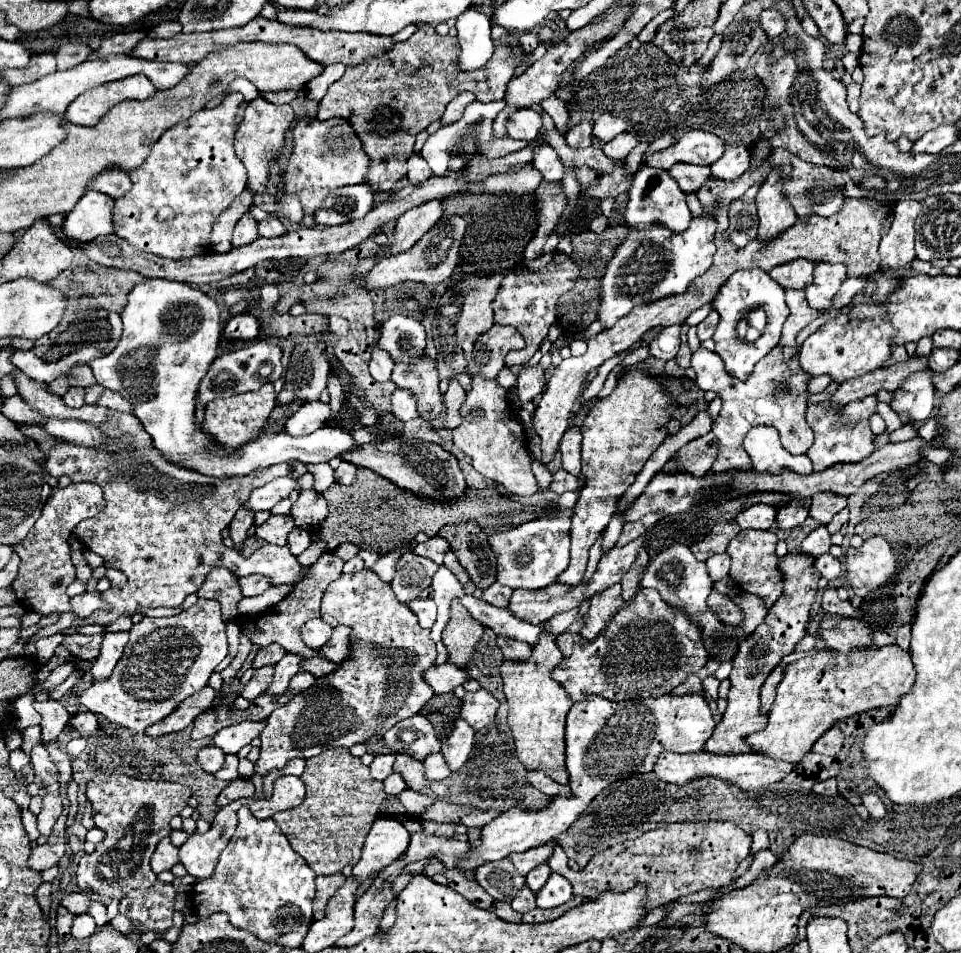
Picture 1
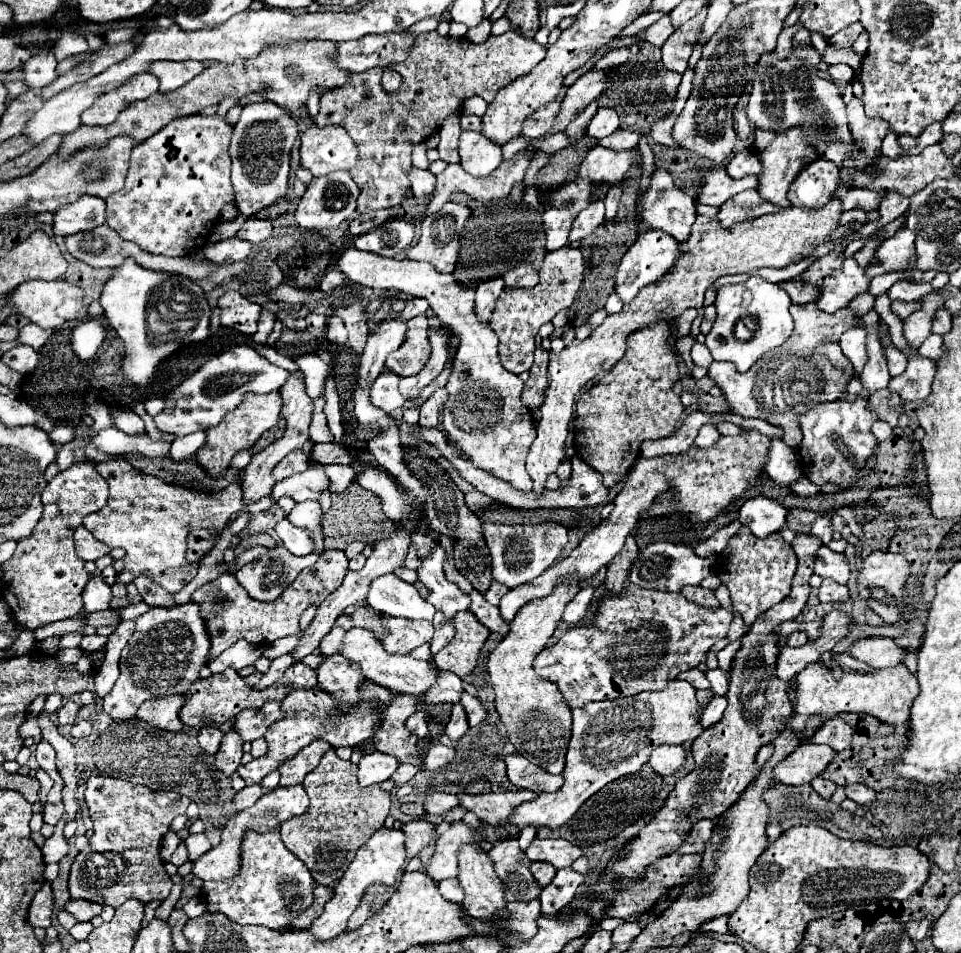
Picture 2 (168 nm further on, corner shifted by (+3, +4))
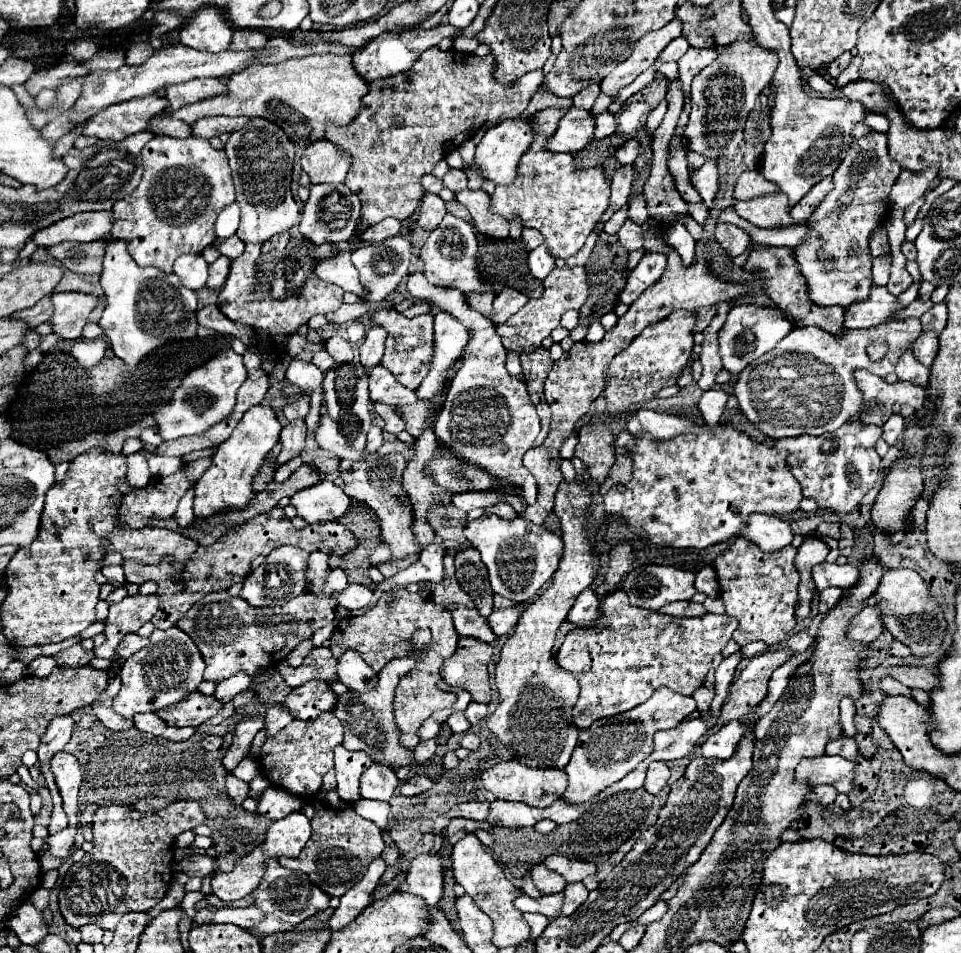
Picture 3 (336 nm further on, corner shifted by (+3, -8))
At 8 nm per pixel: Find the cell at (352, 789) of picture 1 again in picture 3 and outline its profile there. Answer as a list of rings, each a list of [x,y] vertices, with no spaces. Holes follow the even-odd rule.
[[[337,790],[333,792],[317,792],[311,798],[315,806],[315,816],[311,820],[313,826],[313,836],[303,848],[303,852],[297,858],[279,858],[279,862],[285,868],[295,868],[301,870],[309,876],[309,880],[325,890],[329,896],[343,896],[351,886],[363,878],[367,872],[369,862],[373,862],[377,856],[381,856],[385,842],[383,842],[383,832],[381,828],[371,822],[361,818],[355,810],[353,804],[347,804],[339,798]]]

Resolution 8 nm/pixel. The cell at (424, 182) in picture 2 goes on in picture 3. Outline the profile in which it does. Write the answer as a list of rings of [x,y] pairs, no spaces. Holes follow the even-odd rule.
[[[425,194],[423,200],[421,200],[421,208],[419,208],[419,220],[417,224],[425,230],[435,230],[435,226],[441,224],[443,216],[447,214],[447,208],[445,208],[445,202],[437,196],[437,194]]]

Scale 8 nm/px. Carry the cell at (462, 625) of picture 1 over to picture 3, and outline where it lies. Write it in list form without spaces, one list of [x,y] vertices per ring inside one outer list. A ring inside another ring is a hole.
[[[459,638],[455,654],[443,664],[441,678],[449,686],[463,688],[471,694],[473,702],[491,702],[491,686],[487,666],[491,662],[493,648],[475,638]]]

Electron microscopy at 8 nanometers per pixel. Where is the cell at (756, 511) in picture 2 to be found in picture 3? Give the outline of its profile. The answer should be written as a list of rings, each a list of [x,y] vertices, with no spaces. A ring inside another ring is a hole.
[[[753,514],[749,518],[747,528],[743,530],[743,538],[749,538],[751,542],[755,542],[763,552],[775,552],[791,544],[793,530],[789,522],[781,520],[779,516]]]

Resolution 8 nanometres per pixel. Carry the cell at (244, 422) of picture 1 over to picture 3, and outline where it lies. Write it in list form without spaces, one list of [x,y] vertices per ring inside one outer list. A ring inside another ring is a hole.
[[[251,406],[235,426],[233,434],[217,446],[211,466],[195,484],[193,512],[195,518],[205,520],[223,510],[245,510],[253,498],[253,478],[257,476],[261,464],[265,462],[271,448],[277,444],[281,434],[281,424],[275,418],[275,412],[269,406]]]

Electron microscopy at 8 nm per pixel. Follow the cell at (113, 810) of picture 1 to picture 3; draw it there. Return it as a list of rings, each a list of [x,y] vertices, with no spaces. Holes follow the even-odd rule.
[[[191,800],[175,802],[155,814],[141,814],[129,806],[101,806],[95,812],[95,822],[93,822],[93,850],[69,868],[61,884],[59,910],[65,922],[73,928],[81,928],[85,924],[97,924],[103,930],[115,930],[123,914],[151,910],[167,894],[169,884],[173,882],[171,860],[173,860],[173,842],[177,834],[191,830],[199,824],[205,824],[205,814],[199,802]]]

